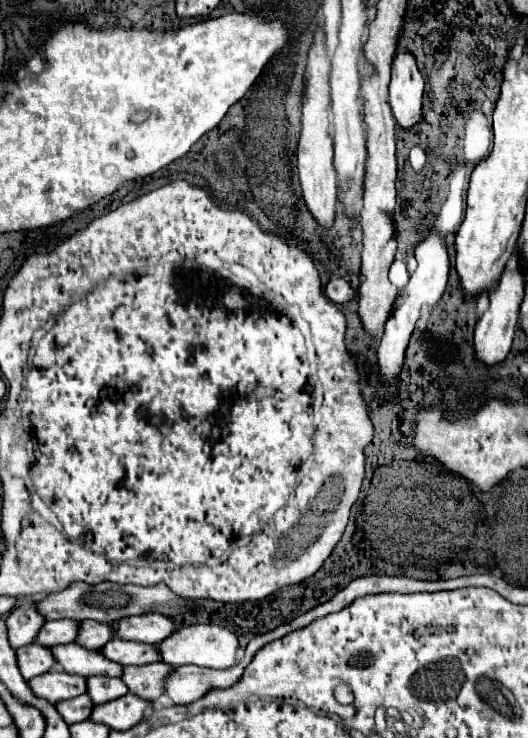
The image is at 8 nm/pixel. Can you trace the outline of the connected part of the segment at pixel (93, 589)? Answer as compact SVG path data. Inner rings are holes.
M101 582L101 584L71 584L71 588L65 588L55 594L47 594L43 600L35 602L37 612L45 616L45 620L57 620L57 618L69 618L69 620L97 620L97 622L113 622L123 616L135 616L145 612L161 612L167 616L175 616L183 612L185 608L193 606L193 600L185 600L175 596L167 586L133 586L133 584L113 584L113 582Z

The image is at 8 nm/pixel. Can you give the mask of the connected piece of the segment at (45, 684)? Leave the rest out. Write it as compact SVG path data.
M49 670L41 676L35 676L27 684L35 696L45 698L51 704L57 704L67 698L75 698L79 694L85 694L87 690L83 676L71 676L59 670Z

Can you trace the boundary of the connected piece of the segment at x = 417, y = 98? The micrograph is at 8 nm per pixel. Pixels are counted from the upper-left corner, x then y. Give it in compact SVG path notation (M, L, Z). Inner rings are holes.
M399 50L391 62L389 100L399 126L411 128L421 120L421 98L425 80L411 52Z

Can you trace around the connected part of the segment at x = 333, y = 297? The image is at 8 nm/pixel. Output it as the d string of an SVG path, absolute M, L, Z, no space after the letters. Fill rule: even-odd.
M331 278L329 282L327 282L327 286L325 286L325 296L331 300L331 302L335 302L335 304L345 304L345 302L349 302L351 298L353 298L353 294L355 294L355 290L349 286L349 282L347 280L343 280L343 278Z

